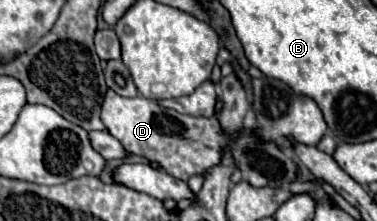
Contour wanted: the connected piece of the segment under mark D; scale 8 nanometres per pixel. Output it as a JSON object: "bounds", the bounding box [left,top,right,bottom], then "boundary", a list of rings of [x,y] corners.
{"bounds":[102,90,230,180],"boundary":[[[108,90],[102,104],[102,122],[106,130],[122,142],[128,154],[144,156],[150,162],[160,164],[162,170],[166,170],[170,176],[188,180],[190,176],[206,174],[212,166],[216,166],[222,158],[222,148],[230,142],[218,124],[220,108],[222,102],[218,102],[216,114],[212,118],[198,118],[162,108],[158,100],[148,100],[142,96],[124,98],[114,90]]]}

